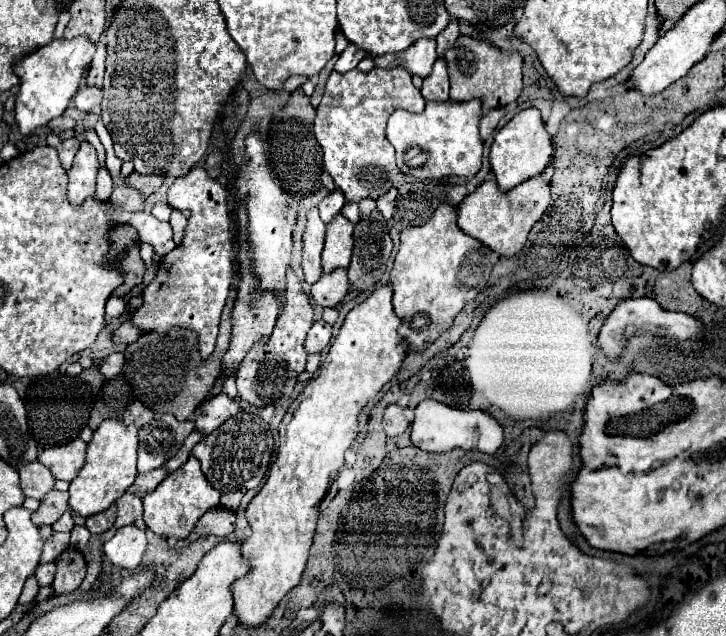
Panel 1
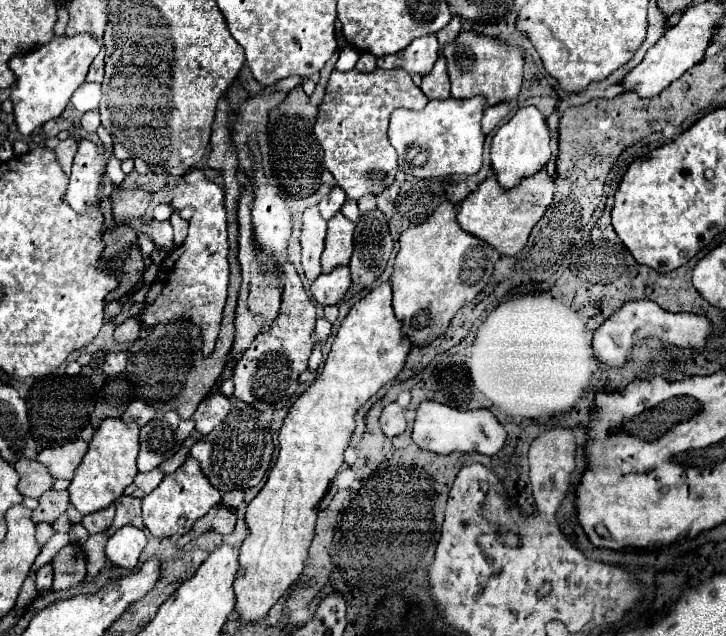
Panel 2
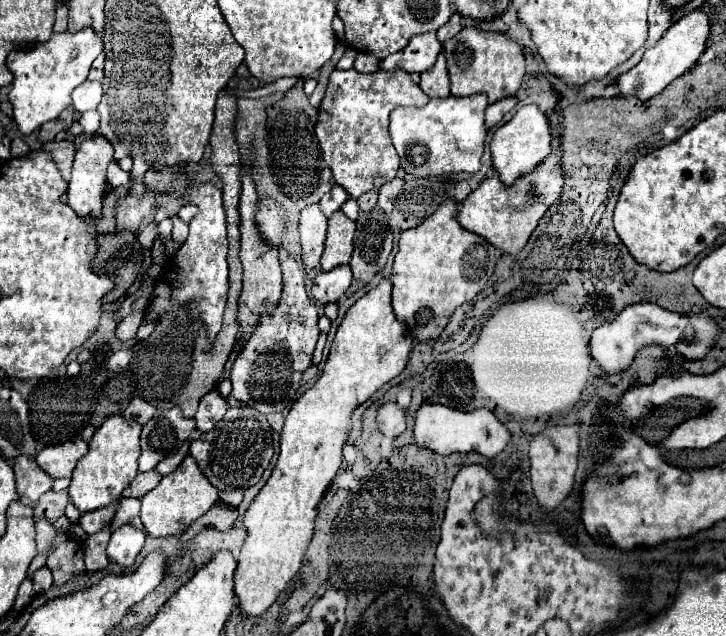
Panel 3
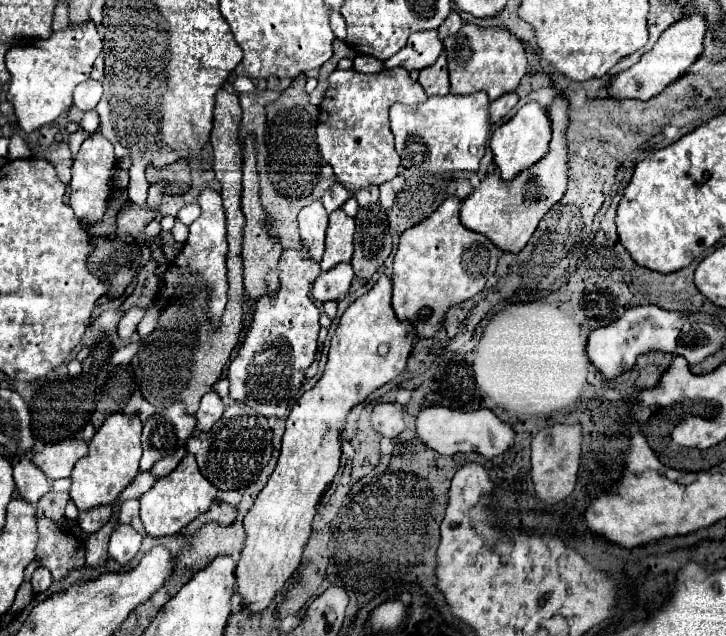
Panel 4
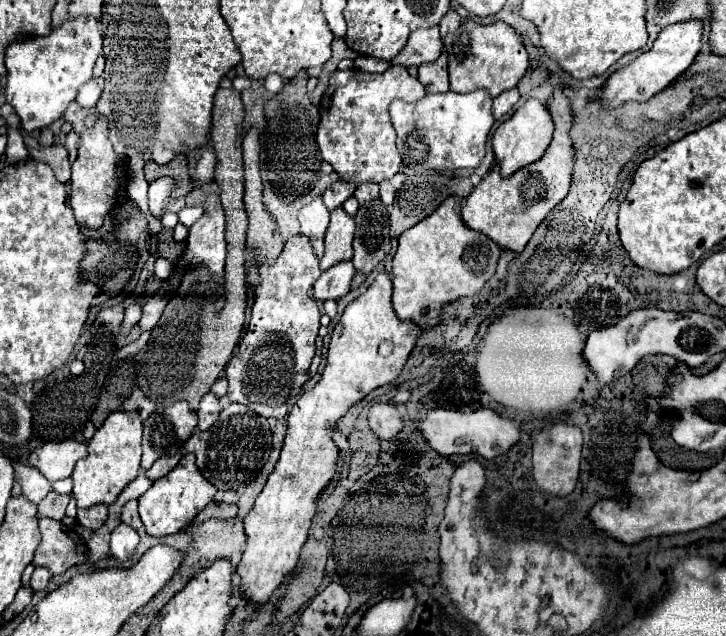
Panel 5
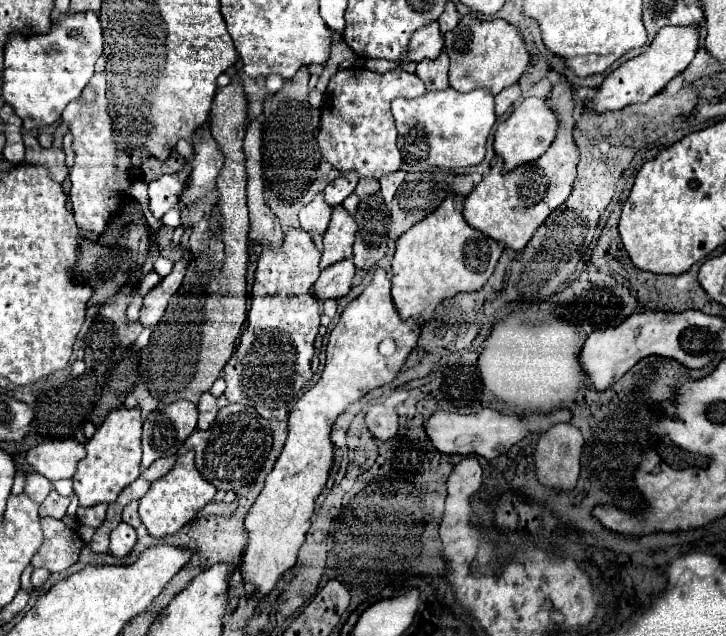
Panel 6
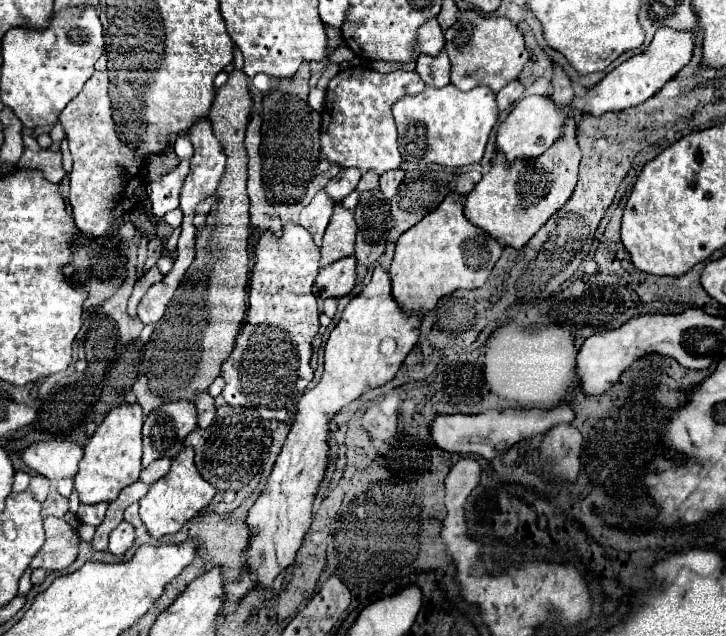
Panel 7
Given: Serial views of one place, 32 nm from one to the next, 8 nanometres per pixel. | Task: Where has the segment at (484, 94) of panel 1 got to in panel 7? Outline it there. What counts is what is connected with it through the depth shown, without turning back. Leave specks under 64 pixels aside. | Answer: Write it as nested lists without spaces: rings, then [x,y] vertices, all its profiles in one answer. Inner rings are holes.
[[[468,10],[458,16],[458,22],[446,34],[446,52],[452,62],[450,82],[466,92],[476,86],[488,86],[494,94],[500,92],[506,84],[516,80],[528,62],[530,54],[524,46],[524,36],[508,20],[500,16],[480,16],[474,10]]]

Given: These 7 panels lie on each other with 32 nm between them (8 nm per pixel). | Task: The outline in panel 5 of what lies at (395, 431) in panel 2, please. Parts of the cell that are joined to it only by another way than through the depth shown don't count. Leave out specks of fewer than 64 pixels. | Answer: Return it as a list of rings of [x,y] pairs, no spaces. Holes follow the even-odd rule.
[[[374,404],[370,408],[368,422],[370,428],[386,440],[394,438],[402,430],[402,416],[394,404]]]

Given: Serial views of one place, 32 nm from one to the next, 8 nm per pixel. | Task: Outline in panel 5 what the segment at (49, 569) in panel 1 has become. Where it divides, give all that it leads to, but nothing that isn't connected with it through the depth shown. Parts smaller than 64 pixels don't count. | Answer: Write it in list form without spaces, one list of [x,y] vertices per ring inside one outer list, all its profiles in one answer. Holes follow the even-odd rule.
[[[36,568],[34,574],[32,574],[32,588],[38,592],[38,590],[44,590],[48,586],[48,580],[50,580],[50,572],[46,568]]]

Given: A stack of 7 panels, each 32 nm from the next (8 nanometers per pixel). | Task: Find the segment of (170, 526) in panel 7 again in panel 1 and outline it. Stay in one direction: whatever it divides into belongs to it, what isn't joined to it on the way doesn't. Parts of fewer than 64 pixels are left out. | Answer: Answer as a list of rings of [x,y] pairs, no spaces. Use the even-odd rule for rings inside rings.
[[[190,456],[188,462],[172,472],[154,492],[144,496],[144,520],[148,530],[164,538],[186,538],[202,514],[220,504],[220,492],[210,486],[200,470],[200,462]]]

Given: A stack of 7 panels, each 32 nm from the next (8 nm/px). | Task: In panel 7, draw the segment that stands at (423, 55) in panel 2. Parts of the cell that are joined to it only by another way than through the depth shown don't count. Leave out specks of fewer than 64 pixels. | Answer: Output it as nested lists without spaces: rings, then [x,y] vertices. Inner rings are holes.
[[[428,20],[428,24],[424,24],[416,34],[414,58],[422,56],[422,54],[438,56],[442,48],[444,48],[444,34],[438,26],[438,20]]]

